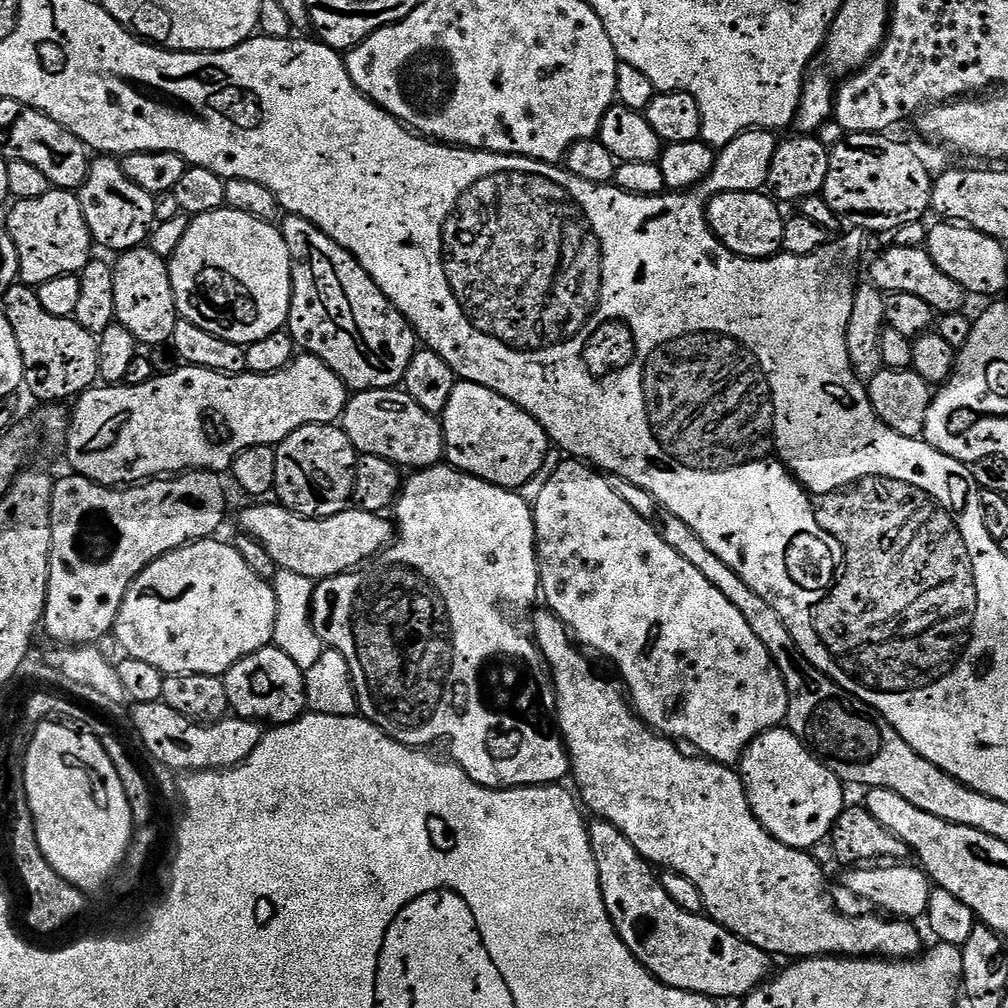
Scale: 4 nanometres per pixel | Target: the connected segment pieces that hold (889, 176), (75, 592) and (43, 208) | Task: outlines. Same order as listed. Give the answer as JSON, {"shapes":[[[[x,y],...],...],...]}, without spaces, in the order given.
{"shapes":[[[[851,134],[843,137],[837,148],[831,149],[828,158],[828,173],[824,183],[823,197],[828,209],[837,217],[846,219],[857,229],[865,233],[892,232],[895,228],[904,228],[907,224],[916,224],[924,215],[929,215],[932,206],[933,173],[928,173],[926,165],[912,148],[899,144],[896,140],[887,140],[884,134]]],[[[189,470],[183,474],[173,475],[171,478],[153,478],[147,482],[137,483],[135,486],[109,486],[96,484],[90,478],[67,474],[61,480],[57,479],[52,486],[52,549],[50,550],[50,582],[48,583],[48,601],[42,621],[43,631],[48,631],[48,636],[60,646],[92,646],[104,635],[111,633],[116,627],[118,610],[124,601],[124,595],[132,584],[132,579],[139,574],[150,562],[175,548],[183,548],[185,544],[195,544],[198,540],[206,540],[217,535],[216,532],[224,524],[224,511],[228,508],[228,500],[224,497],[224,484],[215,472],[201,472]]],[[[53,190],[42,194],[42,198],[17,200],[11,208],[6,227],[18,250],[20,280],[23,283],[38,286],[42,282],[50,282],[50,278],[78,274],[88,265],[94,241],[75,191]]]]}

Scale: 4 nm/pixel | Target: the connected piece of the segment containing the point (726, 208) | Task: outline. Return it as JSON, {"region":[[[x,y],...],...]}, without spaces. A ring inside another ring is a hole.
{"region":[[[763,191],[758,192],[723,192],[713,196],[708,201],[706,209],[708,214],[708,225],[719,240],[734,254],[745,256],[751,260],[769,260],[771,256],[777,255],[783,249],[782,234],[784,233],[785,213],[780,213],[781,205],[771,195]]]}

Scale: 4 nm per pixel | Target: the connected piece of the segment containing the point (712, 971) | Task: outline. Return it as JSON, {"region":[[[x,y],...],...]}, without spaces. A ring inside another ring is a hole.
{"region":[[[599,818],[593,819],[588,824],[588,837],[594,862],[598,866],[602,898],[606,902],[606,910],[610,914],[612,925],[615,926],[616,933],[622,938],[624,945],[634,954],[634,958],[638,958],[638,962],[642,962],[642,966],[651,976],[671,988],[697,992],[723,1002],[731,996],[737,998],[749,996],[755,988],[759,988],[773,975],[774,960],[769,953],[738,938],[707,915],[682,910],[682,906],[678,906],[678,902],[674,902],[674,898],[666,894],[657,869],[649,861],[644,860],[642,854],[634,850],[634,846],[630,846],[630,838],[626,838],[626,834],[618,830],[618,826]]]}

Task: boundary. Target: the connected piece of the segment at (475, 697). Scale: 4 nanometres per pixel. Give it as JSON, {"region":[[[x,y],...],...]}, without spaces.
{"region":[[[437,466],[435,468],[416,470],[409,476],[412,477],[410,477],[409,480],[407,477],[407,479],[403,481],[402,491],[395,499],[394,511],[396,510],[396,516],[394,515],[394,524],[396,529],[392,543],[363,570],[344,572],[341,576],[332,576],[330,579],[319,581],[319,583],[315,585],[312,593],[312,625],[314,626],[314,630],[318,634],[321,644],[327,646],[329,649],[338,651],[339,654],[342,654],[342,656],[346,658],[346,662],[349,664],[349,674],[352,678],[352,684],[356,689],[359,715],[361,717],[364,715],[365,718],[369,720],[369,725],[382,729],[387,736],[391,736],[392,739],[397,740],[398,743],[407,744],[409,748],[415,748],[417,750],[428,746],[424,744],[436,744],[439,740],[449,740],[449,742],[452,743],[451,759],[475,782],[475,784],[481,784],[484,788],[527,788],[529,786],[559,785],[561,781],[563,781],[560,779],[562,779],[563,776],[567,777],[569,775],[570,765],[568,762],[568,749],[564,747],[564,741],[558,731],[557,721],[554,719],[557,715],[556,689],[552,686],[550,669],[548,665],[545,664],[544,655],[540,653],[540,647],[536,644],[535,639],[533,639],[529,633],[527,636],[527,634],[508,617],[508,612],[504,609],[528,608],[535,600],[538,600],[538,597],[541,595],[540,567],[536,561],[536,527],[534,526],[534,518],[532,517],[533,505],[526,503],[526,501],[521,498],[519,491],[511,488],[499,488],[490,482],[478,479],[476,476],[471,476],[465,472],[459,472],[457,468],[451,466]]]}

